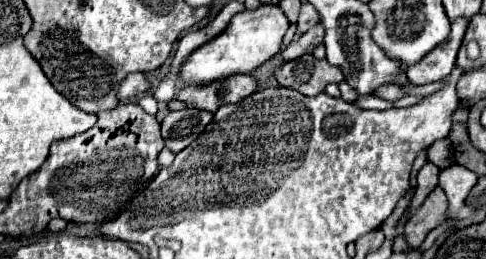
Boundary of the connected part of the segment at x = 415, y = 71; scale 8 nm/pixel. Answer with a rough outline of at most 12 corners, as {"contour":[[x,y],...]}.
{"contour":[[467,17],[453,21],[449,39],[407,67],[413,85],[441,81],[455,67]]}

